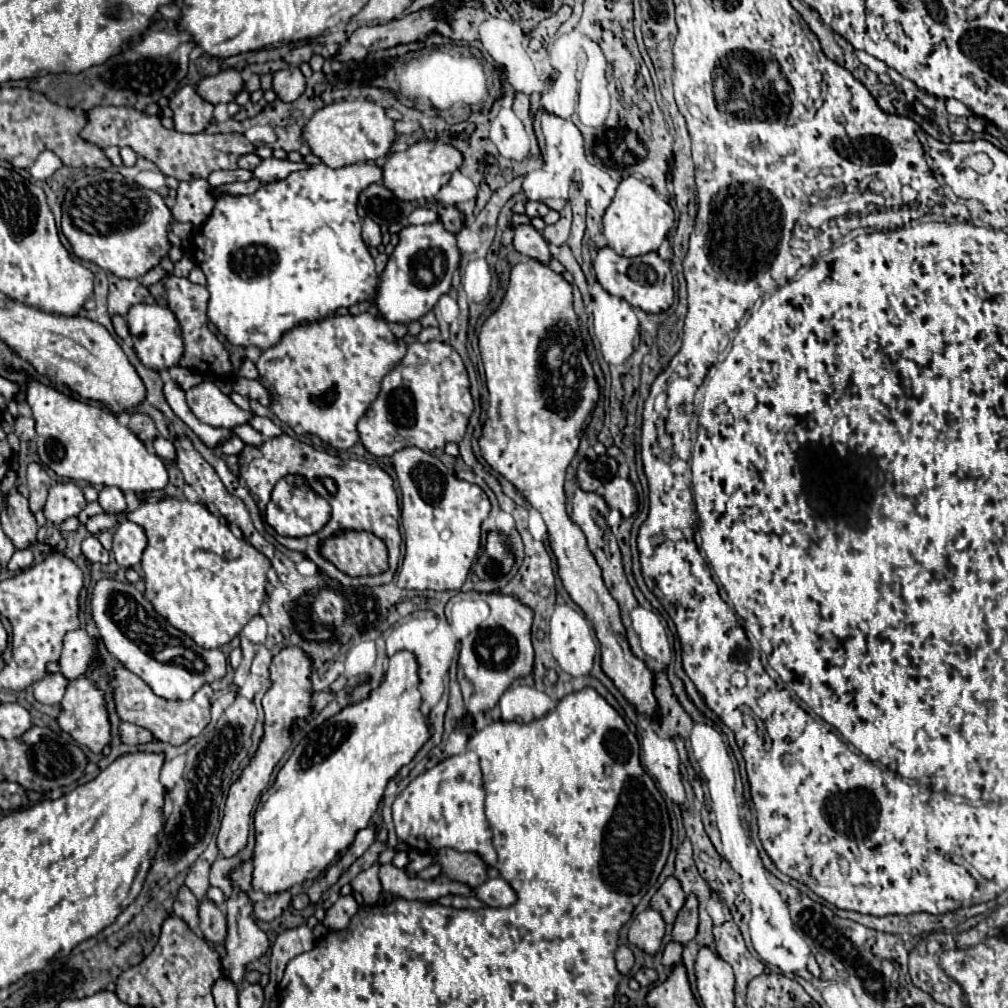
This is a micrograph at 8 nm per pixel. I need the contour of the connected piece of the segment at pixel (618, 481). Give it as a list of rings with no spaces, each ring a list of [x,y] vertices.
[[[616,477],[612,479],[612,483],[606,483],[600,489],[604,501],[608,503],[608,507],[614,507],[622,513],[622,517],[630,517],[638,511],[638,493],[634,489],[634,485],[628,479]]]

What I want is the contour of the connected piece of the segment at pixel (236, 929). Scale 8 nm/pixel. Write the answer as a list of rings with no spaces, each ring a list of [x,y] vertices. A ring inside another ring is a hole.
[[[246,893],[238,899],[226,901],[226,917],[228,917],[228,937],[226,937],[226,957],[222,961],[224,973],[240,983],[244,975],[246,963],[258,959],[268,949],[268,937],[256,925],[252,917],[252,903]]]

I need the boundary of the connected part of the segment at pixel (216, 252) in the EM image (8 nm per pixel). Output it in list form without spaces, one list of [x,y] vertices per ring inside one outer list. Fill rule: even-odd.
[[[318,163],[310,169],[304,171],[296,171],[292,175],[288,175],[288,179],[282,181],[274,181],[274,183],[266,183],[262,185],[256,193],[252,195],[222,195],[208,221],[194,233],[192,237],[192,247],[194,247],[194,261],[196,265],[204,271],[206,275],[206,289],[210,291],[210,299],[208,299],[208,319],[216,325],[216,329],[232,343],[232,345],[240,345],[240,347],[258,347],[260,351],[274,347],[284,333],[288,333],[290,329],[298,327],[300,323],[316,323],[328,315],[332,315],[336,309],[340,307],[350,307],[354,303],[360,301],[368,301],[374,293],[376,293],[376,285],[378,285],[378,275],[374,269],[374,259],[368,253],[366,243],[360,237],[360,229],[362,229],[362,219],[356,213],[356,203],[358,203],[358,195],[360,191],[364,191],[364,187],[378,183],[382,179],[382,169],[376,167],[374,163],[354,163],[354,165],[346,165],[340,169],[332,169],[324,163]]]

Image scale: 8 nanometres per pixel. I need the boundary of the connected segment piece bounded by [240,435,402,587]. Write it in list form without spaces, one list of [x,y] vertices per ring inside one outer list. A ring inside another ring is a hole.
[[[288,435],[266,439],[264,445],[260,445],[260,447],[252,447],[252,445],[244,447],[244,451],[240,455],[240,477],[244,479],[250,493],[256,497],[260,513],[266,509],[266,503],[270,499],[274,485],[280,481],[280,477],[286,477],[286,475],[302,475],[310,483],[316,483],[322,477],[330,477],[336,483],[336,493],[332,497],[328,497],[328,503],[332,507],[332,519],[322,527],[322,531],[318,531],[316,535],[310,535],[310,537],[276,539],[276,541],[292,551],[300,551],[312,563],[316,563],[316,567],[322,573],[340,581],[342,585],[376,587],[376,585],[390,583],[394,573],[396,573],[396,565],[398,565],[398,557],[400,557],[400,541],[402,541],[400,529],[398,529],[398,519],[400,519],[398,497],[394,491],[392,477],[376,465],[370,465],[366,461],[358,461],[358,459],[356,461],[354,459],[340,459],[336,455],[316,451],[314,447],[300,443]],[[344,527],[352,527],[356,531],[372,531],[376,537],[380,537],[386,543],[388,553],[390,553],[390,571],[380,573],[376,577],[350,577],[350,575],[336,571],[336,567],[332,567],[332,563],[328,563],[326,559],[320,559],[320,553],[316,551],[316,543],[320,543],[320,539],[326,539],[328,535],[332,535],[332,531],[340,531]]]

